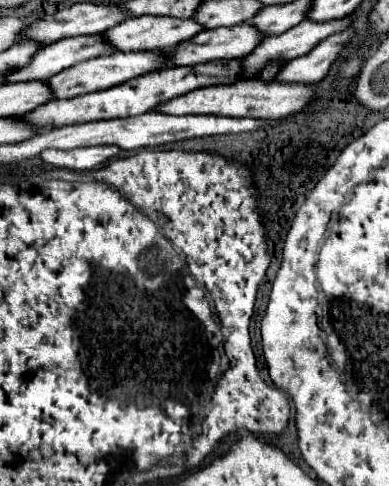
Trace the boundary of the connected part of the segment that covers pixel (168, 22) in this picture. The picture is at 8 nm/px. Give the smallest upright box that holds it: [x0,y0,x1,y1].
[101,16,203,50]

